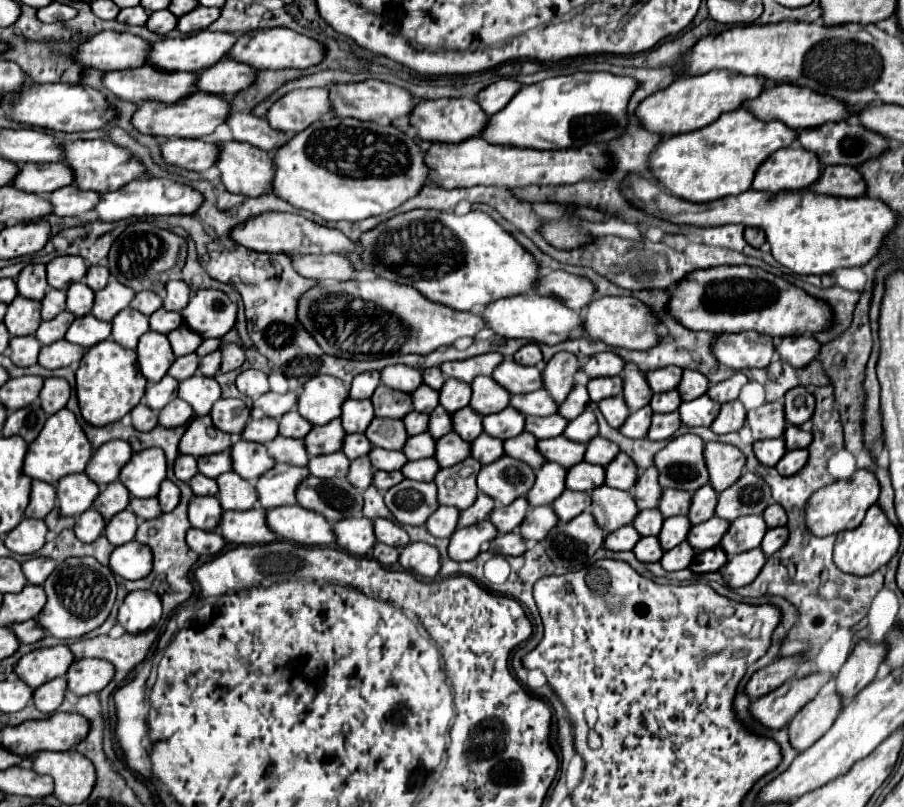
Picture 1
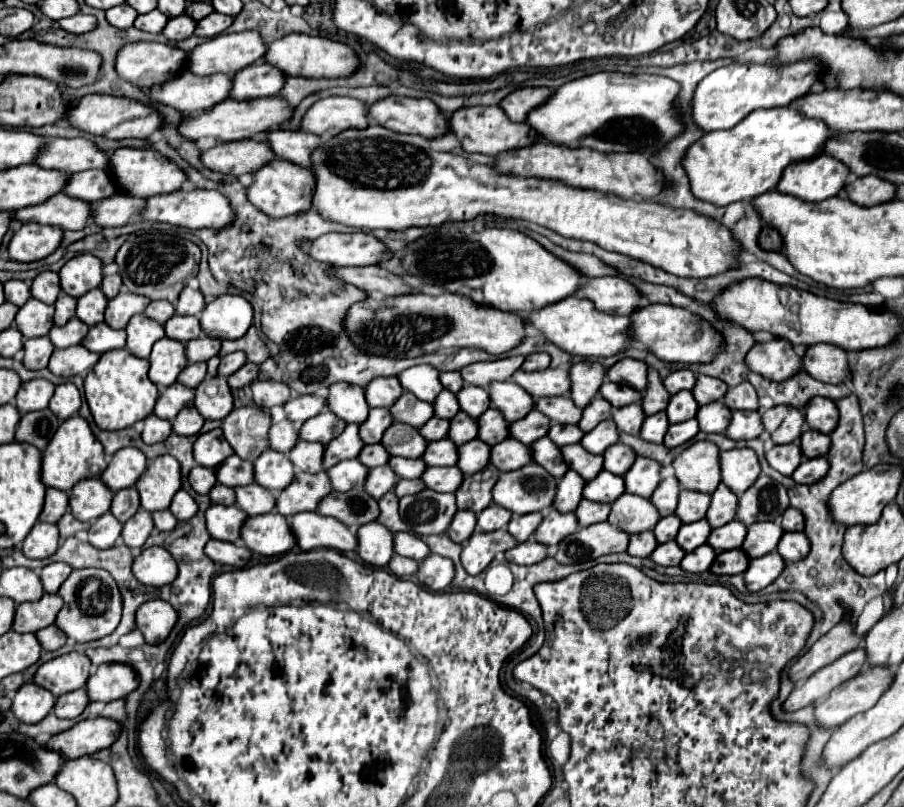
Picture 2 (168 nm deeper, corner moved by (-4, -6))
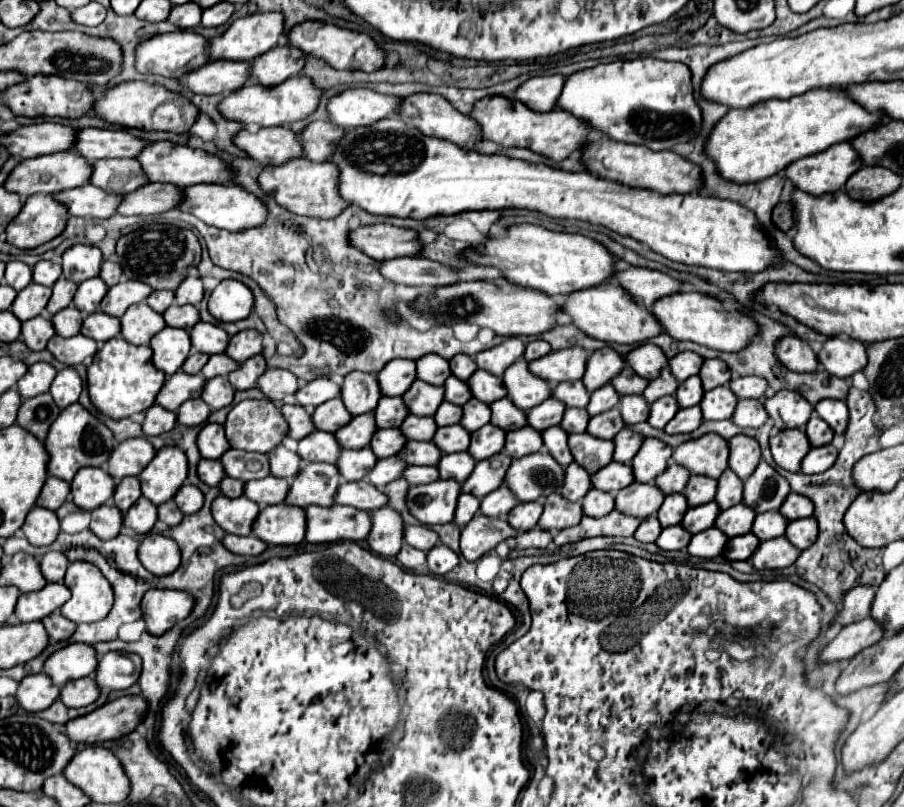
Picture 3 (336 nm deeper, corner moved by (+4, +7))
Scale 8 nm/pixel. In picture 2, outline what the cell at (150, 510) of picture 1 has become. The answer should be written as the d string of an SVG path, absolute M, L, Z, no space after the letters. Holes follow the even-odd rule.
M164 509L164 511L154 511L154 513L152 513L152 519L154 519L154 527L156 527L158 531L172 531L174 525L178 523L176 517L174 517L168 509Z

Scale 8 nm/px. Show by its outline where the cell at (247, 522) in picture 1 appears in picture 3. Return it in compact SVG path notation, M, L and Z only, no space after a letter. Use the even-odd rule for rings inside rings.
M276 504L260 512L254 522L254 532L268 544L294 546L304 540L306 532L306 512L304 508Z

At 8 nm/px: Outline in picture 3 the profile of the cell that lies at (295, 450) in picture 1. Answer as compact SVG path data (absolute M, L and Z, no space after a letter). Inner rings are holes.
M314 430L298 444L298 454L304 462L338 462L338 452L342 452L342 446L338 446L338 440L330 432Z

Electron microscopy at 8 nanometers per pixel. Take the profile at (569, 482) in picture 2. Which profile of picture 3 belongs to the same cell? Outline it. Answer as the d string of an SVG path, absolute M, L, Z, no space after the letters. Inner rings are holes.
M572 462L566 468L566 482L562 486L562 496L568 498L570 502L580 502L590 488L592 488L590 474L586 470L582 470L582 466Z

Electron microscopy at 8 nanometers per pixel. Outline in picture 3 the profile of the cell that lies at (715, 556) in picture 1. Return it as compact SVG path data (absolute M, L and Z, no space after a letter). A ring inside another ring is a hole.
M746 534L746 536L736 536L730 538L724 550L724 556L728 560L748 560L750 554L754 554L754 550L758 548L760 540L754 538L754 534Z

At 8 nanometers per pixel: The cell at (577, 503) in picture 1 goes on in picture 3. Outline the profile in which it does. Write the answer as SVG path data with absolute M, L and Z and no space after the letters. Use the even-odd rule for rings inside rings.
M592 488L586 498L582 500L582 508L584 508L584 514L586 516L606 516L614 510L614 496L608 494L608 492L602 492L602 490L596 490Z

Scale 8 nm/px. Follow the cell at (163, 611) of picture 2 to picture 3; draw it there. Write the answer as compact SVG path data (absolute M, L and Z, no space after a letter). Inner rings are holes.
M148 590L142 600L142 614L148 632L154 636L164 634L176 622L184 620L194 608L194 596L182 590Z

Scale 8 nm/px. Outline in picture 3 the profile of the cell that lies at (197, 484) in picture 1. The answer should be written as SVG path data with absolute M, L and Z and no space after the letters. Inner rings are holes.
M224 478L224 480L220 482L220 490L222 490L222 494L228 496L228 498L238 498L238 496L244 494L244 482L238 482L238 480L234 480L234 478Z

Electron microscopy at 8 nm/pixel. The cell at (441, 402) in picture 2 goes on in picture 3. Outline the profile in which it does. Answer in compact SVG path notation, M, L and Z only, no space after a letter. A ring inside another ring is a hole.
M450 376L450 378L446 380L444 390L446 390L446 400L452 402L452 404L458 404L458 406L466 404L466 402L472 398L468 384L462 382L460 378L454 378L454 376Z

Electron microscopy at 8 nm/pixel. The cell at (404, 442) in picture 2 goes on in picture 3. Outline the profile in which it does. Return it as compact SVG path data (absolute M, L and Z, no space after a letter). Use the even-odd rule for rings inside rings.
M410 414L410 416L402 422L400 430L404 432L404 436L406 436L408 440L432 440L434 434L436 434L436 430L438 430L438 426L436 426L436 422L434 422L432 416L420 418L420 416Z

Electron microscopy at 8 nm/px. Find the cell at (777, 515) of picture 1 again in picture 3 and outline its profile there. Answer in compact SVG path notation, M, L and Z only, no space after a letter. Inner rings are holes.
M790 492L786 502L780 508L780 514L784 514L788 520L798 520L798 518L806 518L814 514L814 504L810 502L810 498Z

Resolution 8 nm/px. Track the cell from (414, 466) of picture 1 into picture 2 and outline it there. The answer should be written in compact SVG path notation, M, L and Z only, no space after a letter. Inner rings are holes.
M428 467L420 479L428 489L454 493L462 483L462 471L458 467Z

